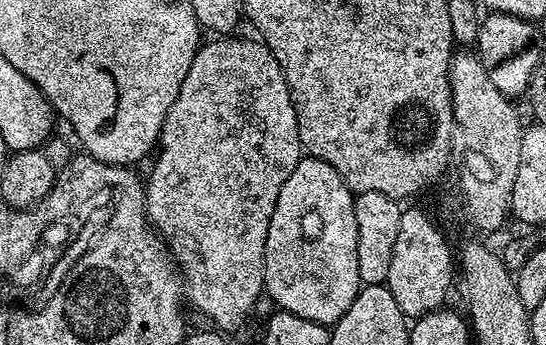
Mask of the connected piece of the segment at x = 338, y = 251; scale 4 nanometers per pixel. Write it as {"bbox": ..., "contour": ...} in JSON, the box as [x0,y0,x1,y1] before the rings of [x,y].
{"bbox":[264,155,362,327],"contour":[[[309,155],[288,175],[284,187],[280,187],[280,199],[272,211],[272,223],[268,223],[266,240],[266,262],[264,263],[264,293],[275,301],[283,313],[300,315],[312,323],[327,327],[338,324],[339,319],[352,307],[362,285],[358,260],[356,259],[356,211],[355,194],[344,183],[344,179],[328,163]]]}

